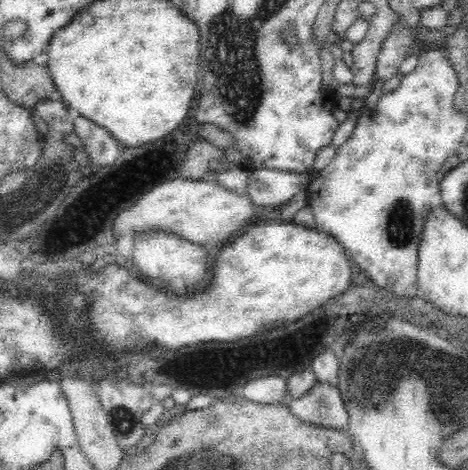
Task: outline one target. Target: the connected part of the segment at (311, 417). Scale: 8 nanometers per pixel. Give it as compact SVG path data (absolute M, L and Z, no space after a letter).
M318 382L304 396L293 399L288 407L302 422L314 426L332 430L347 426L347 412L338 388L330 384Z

